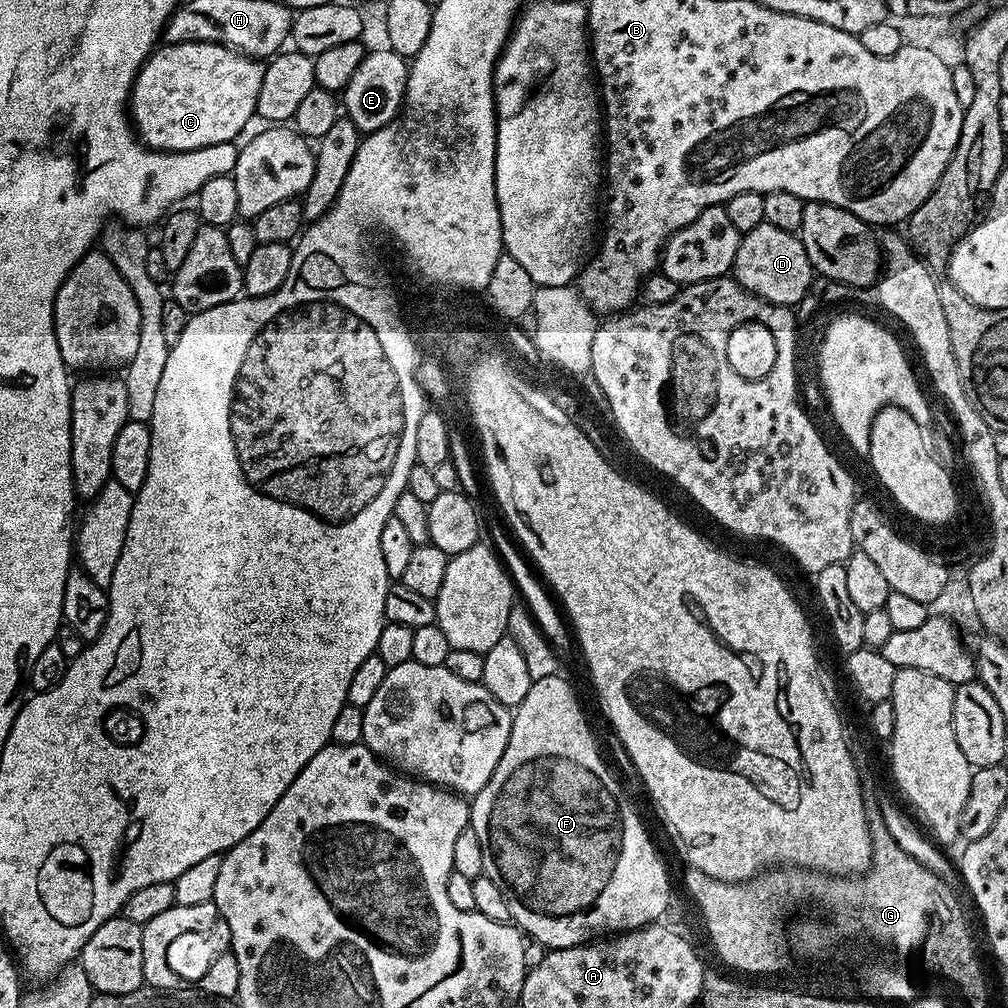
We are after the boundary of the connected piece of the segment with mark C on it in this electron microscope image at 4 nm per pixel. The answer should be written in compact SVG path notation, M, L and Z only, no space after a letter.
M182 42L181 44L165 43L157 47L148 61L140 67L140 73L132 84L132 95L130 97L130 119L135 127L136 134L140 140L154 149L155 152L193 152L199 148L215 148L222 144L235 141L241 130L250 121L252 115L256 114L256 103L258 102L258 90L262 90L262 78L264 77L264 64L259 59L246 56L235 48L227 48L225 44L211 44L210 42Z

